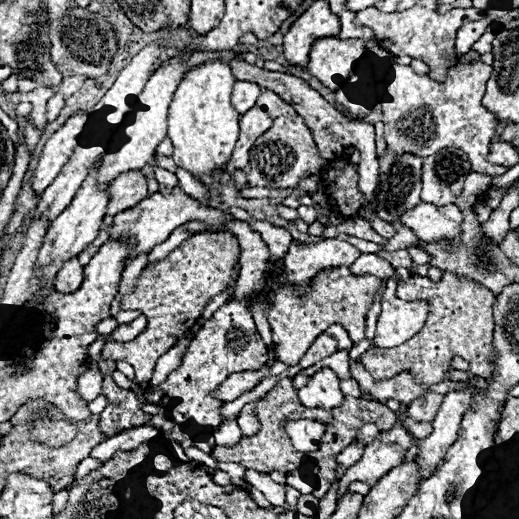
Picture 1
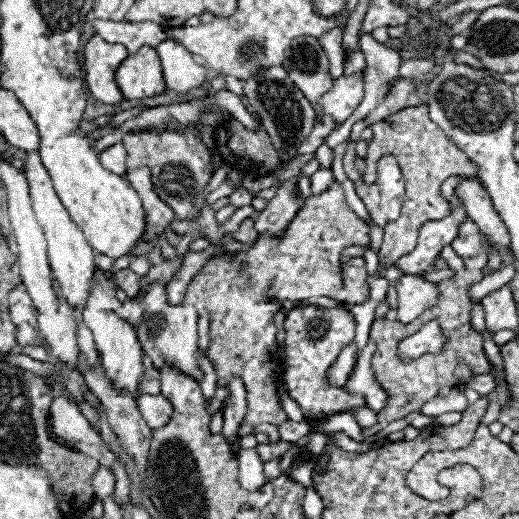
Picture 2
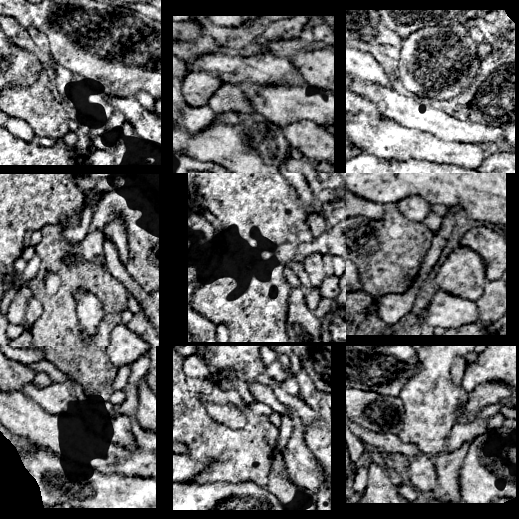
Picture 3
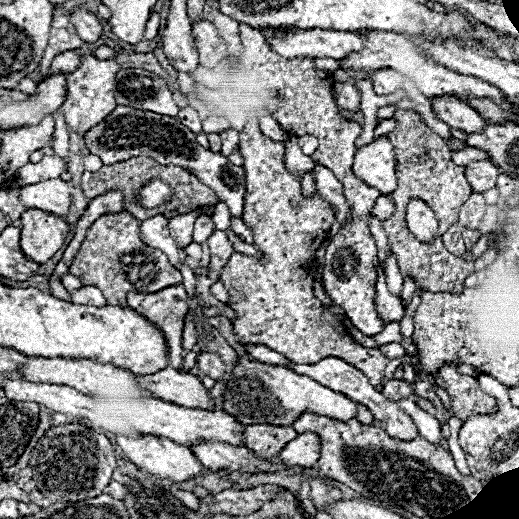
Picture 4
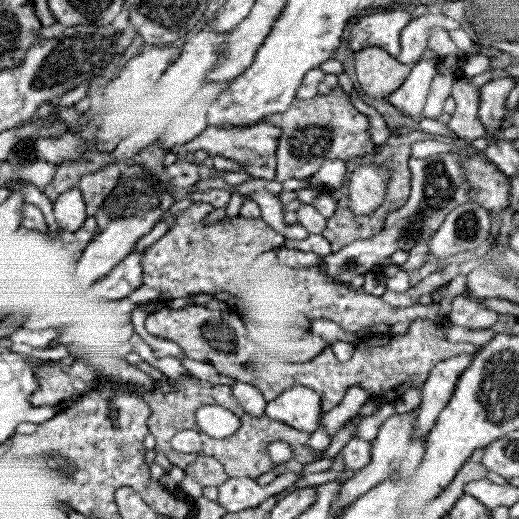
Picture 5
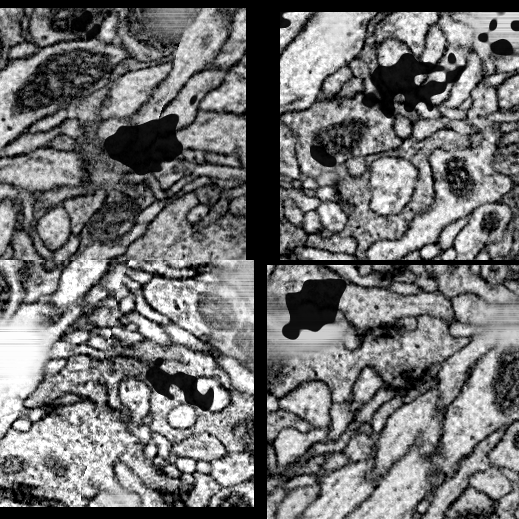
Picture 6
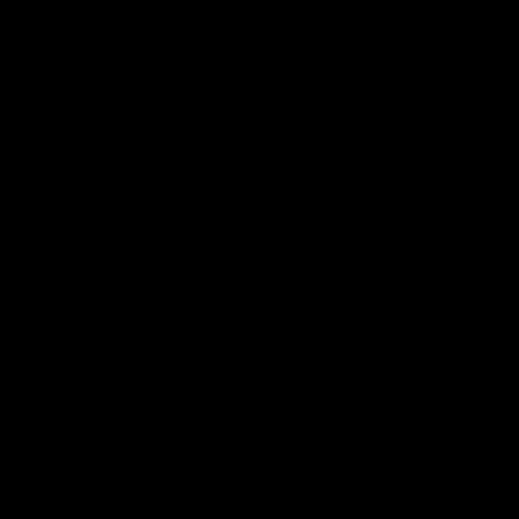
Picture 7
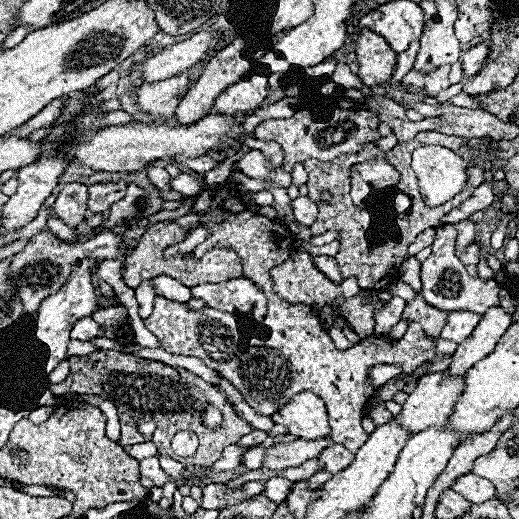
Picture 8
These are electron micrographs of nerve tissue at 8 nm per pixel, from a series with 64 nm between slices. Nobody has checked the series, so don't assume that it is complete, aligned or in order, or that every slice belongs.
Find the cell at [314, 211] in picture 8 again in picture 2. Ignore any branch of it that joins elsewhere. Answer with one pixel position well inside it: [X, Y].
[243, 197]

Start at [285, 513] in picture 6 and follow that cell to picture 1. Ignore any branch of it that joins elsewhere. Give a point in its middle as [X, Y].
[382, 456]

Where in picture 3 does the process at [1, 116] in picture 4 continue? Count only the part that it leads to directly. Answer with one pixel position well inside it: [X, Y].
[485, 394]

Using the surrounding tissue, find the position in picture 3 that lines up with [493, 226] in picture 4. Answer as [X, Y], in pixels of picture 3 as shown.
[11, 295]

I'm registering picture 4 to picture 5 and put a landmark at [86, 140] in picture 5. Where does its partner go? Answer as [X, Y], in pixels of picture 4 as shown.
[229, 468]

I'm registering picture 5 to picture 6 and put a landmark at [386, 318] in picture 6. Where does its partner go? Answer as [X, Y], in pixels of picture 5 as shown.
[377, 326]

